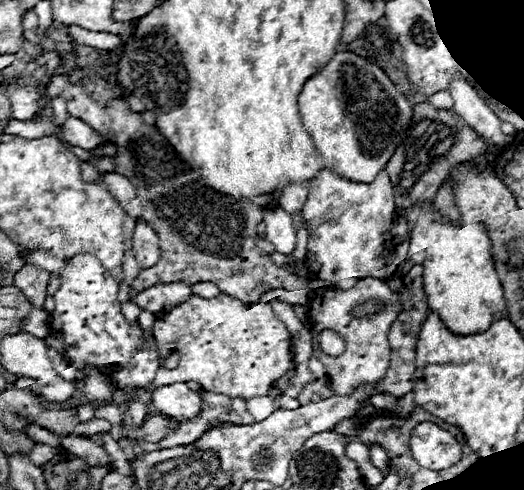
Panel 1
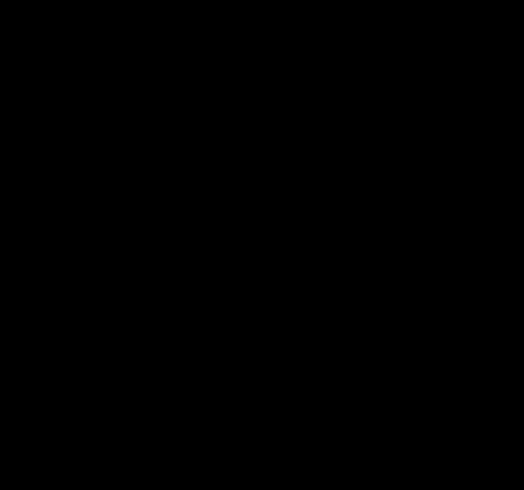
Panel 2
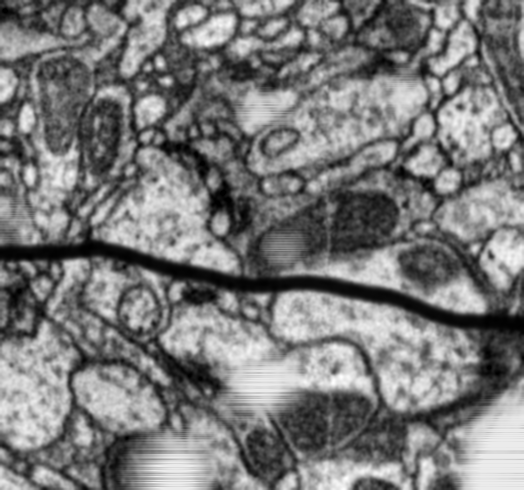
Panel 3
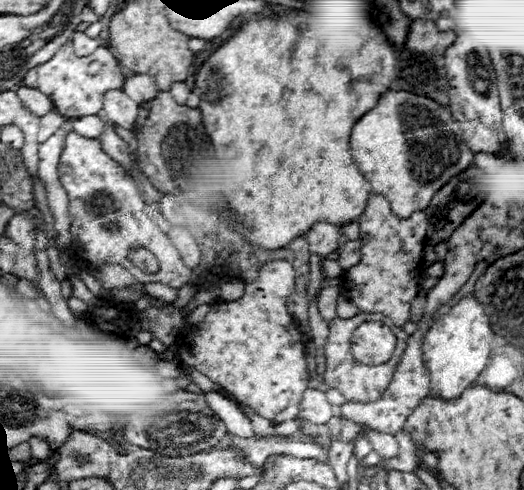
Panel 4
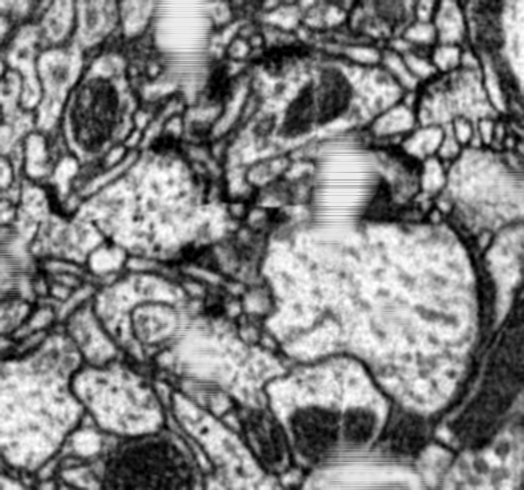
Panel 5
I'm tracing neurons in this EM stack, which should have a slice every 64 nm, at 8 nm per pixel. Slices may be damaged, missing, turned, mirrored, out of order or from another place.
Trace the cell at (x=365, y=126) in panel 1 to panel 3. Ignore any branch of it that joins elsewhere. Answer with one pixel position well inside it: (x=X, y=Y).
(x=321, y=398)

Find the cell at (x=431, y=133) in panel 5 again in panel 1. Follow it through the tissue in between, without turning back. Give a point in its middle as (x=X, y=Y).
(x=78, y=132)

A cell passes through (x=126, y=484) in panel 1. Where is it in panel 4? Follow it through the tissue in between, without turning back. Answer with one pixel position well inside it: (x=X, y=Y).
(x=94, y=489)

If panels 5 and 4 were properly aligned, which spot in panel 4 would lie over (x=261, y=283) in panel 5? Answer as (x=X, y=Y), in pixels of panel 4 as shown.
(x=302, y=249)

